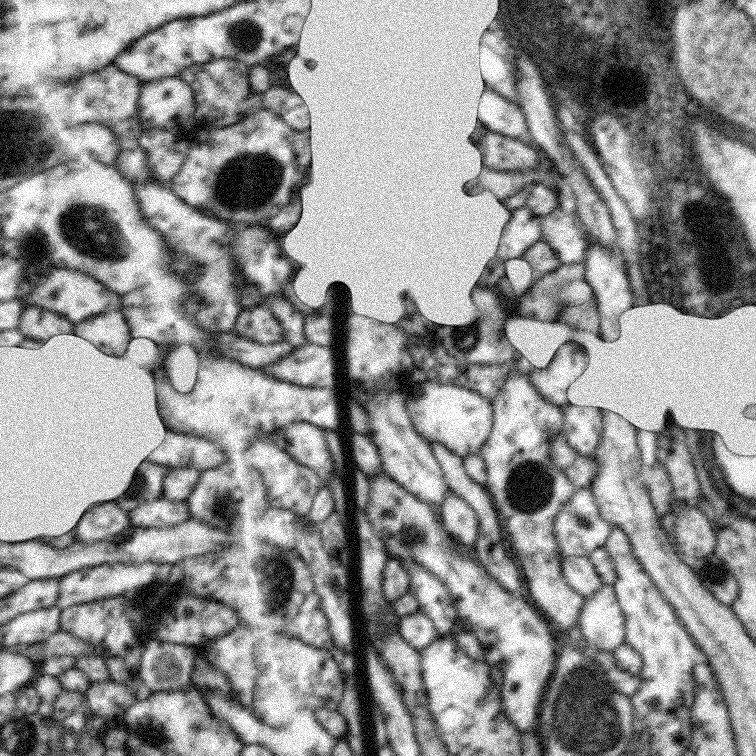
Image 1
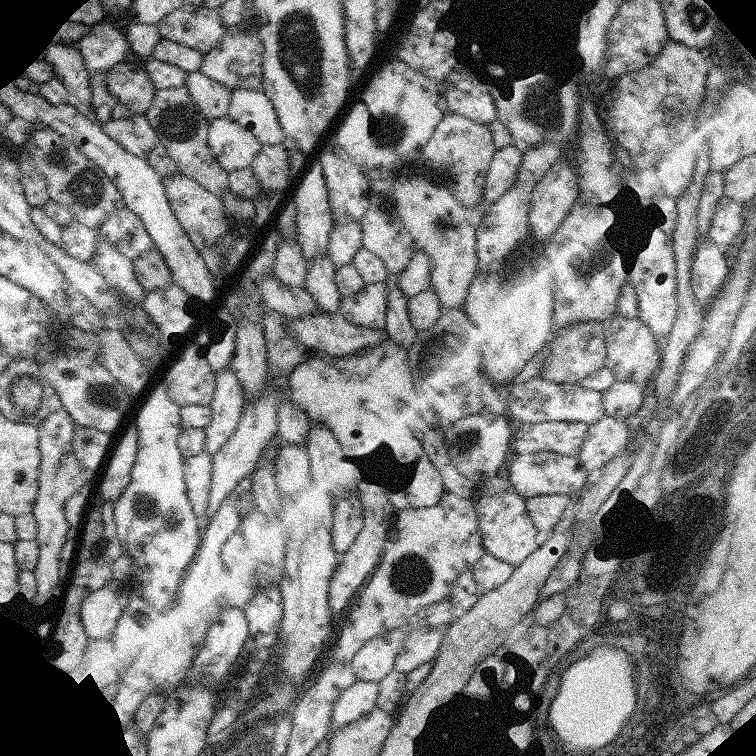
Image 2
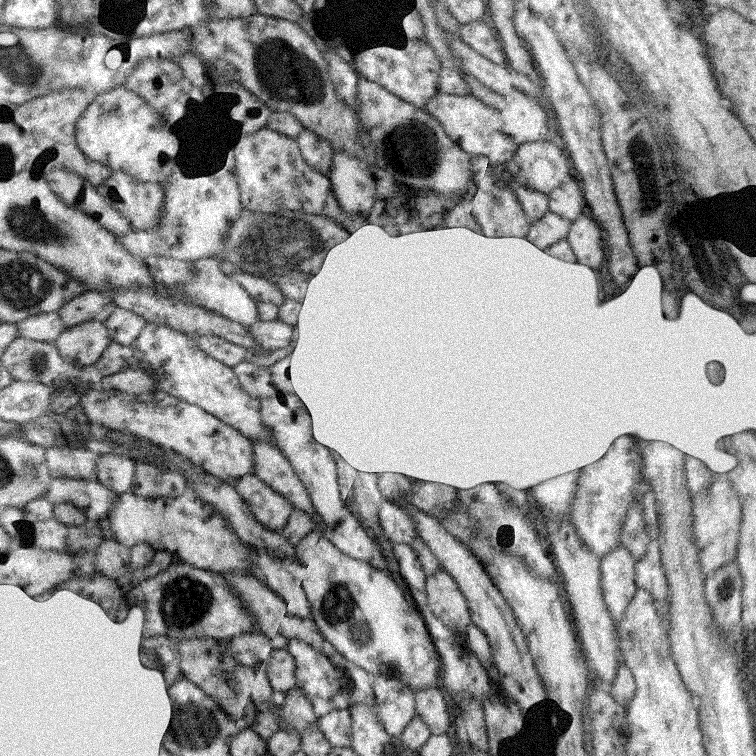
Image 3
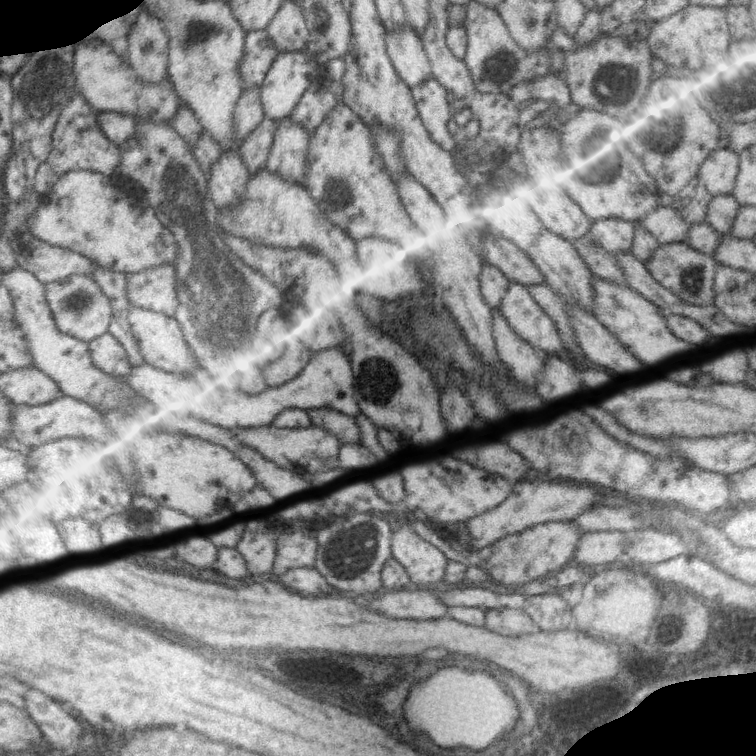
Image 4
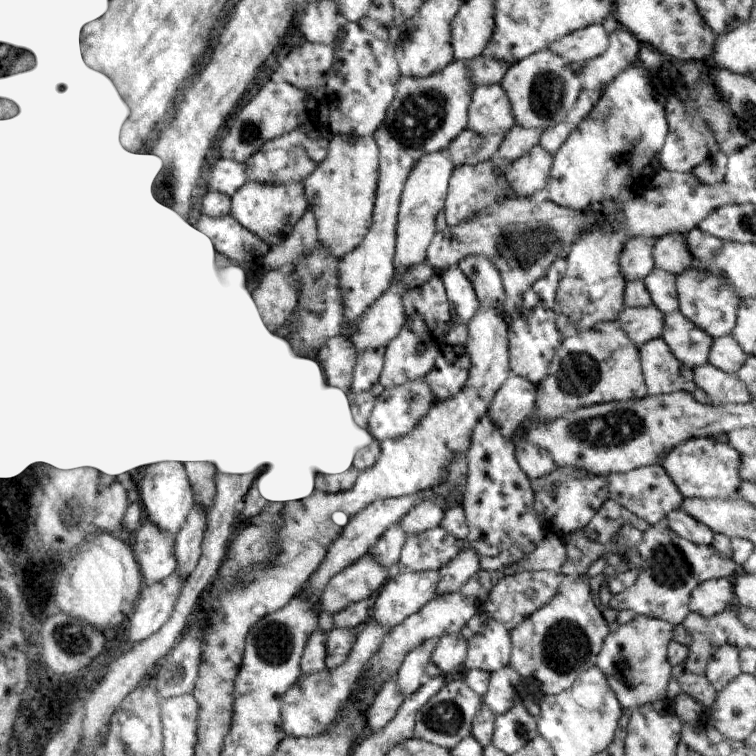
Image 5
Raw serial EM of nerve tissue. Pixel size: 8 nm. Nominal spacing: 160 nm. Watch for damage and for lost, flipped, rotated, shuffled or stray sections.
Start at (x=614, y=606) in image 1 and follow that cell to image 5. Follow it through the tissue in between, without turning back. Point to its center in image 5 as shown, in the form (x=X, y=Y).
(x=155, y=557)

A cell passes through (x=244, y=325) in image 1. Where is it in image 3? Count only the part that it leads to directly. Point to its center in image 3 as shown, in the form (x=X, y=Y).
(x=255, y=380)

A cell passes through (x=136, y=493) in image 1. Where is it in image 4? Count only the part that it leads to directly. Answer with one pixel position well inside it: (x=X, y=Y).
(x=390, y=4)

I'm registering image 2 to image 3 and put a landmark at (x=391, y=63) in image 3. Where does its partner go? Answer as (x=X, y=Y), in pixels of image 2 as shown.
(x=622, y=175)

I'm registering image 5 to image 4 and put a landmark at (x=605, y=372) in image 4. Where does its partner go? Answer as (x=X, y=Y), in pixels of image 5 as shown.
(x=366, y=609)

